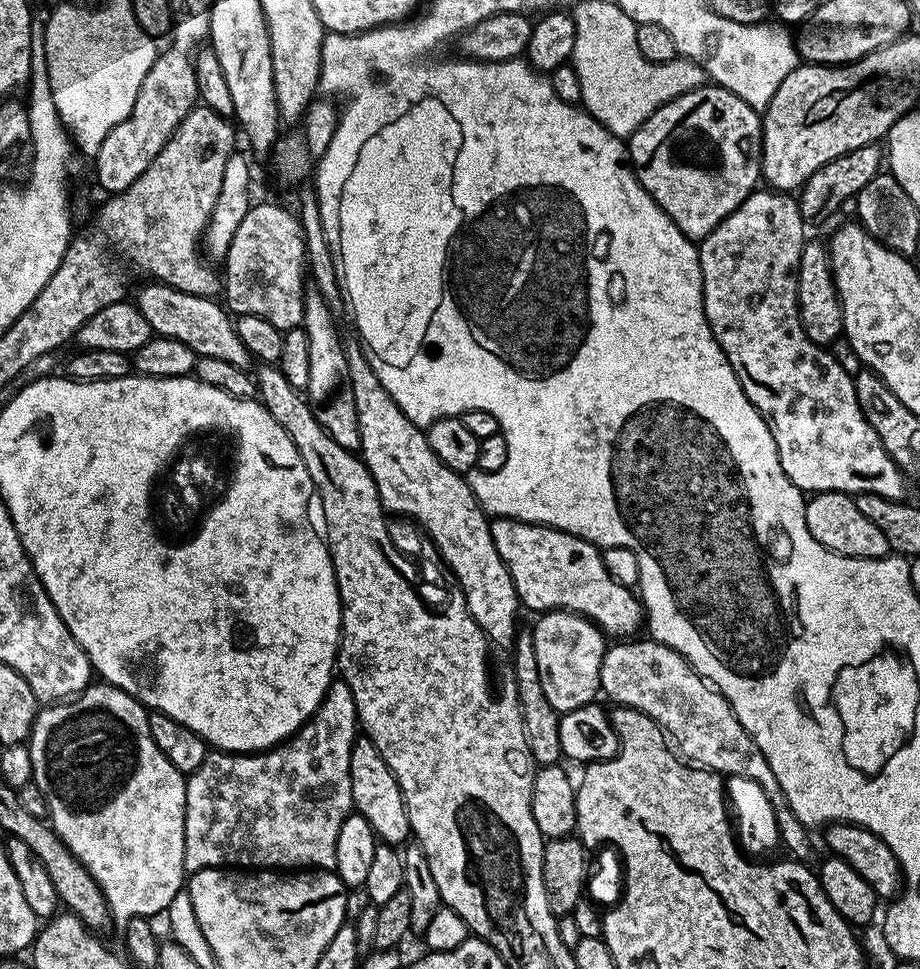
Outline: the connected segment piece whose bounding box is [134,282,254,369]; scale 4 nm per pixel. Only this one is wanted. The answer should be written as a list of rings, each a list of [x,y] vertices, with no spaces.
[[[148,282],[148,285],[134,297],[136,308],[150,322],[153,333],[166,338],[174,338],[195,352],[197,356],[206,358],[223,358],[239,368],[251,369],[254,361],[246,346],[242,346],[242,338],[238,338],[238,330],[227,307],[219,299],[210,296],[195,296],[182,290],[170,287],[169,284]]]

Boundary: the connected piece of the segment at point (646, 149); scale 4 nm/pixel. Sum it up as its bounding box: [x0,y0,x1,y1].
[622,82,760,246]

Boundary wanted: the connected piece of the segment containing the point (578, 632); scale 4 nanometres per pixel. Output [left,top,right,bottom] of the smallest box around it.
[532,604,614,713]

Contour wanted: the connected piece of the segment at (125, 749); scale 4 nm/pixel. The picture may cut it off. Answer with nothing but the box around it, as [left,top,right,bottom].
[26,682,186,922]

